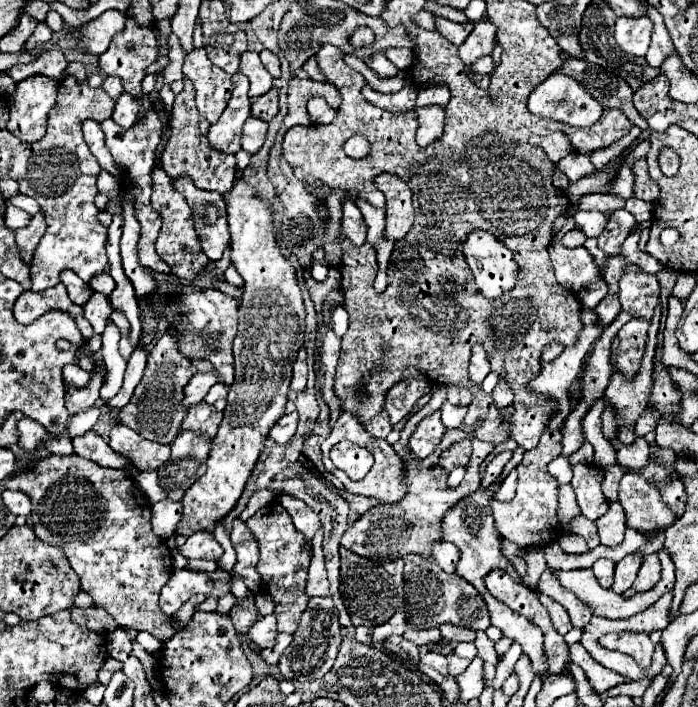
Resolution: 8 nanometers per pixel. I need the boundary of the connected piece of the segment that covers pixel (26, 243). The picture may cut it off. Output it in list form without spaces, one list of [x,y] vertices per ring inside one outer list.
[[[42,213],[34,215],[26,227],[16,231],[16,243],[18,243],[18,249],[22,253],[22,261],[26,265],[32,263],[34,249],[40,243],[40,237],[44,235],[44,231],[46,231],[46,223],[44,223],[44,215]]]

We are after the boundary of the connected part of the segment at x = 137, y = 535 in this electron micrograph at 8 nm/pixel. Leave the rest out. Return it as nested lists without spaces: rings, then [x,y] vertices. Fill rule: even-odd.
[[[48,455],[34,463],[34,467],[24,467],[20,473],[6,481],[6,489],[26,491],[32,499],[30,525],[38,539],[62,547],[72,569],[82,581],[82,591],[90,593],[94,603],[106,609],[114,621],[124,629],[148,631],[160,643],[172,639],[184,625],[178,623],[174,615],[166,615],[160,605],[160,589],[172,575],[172,553],[164,539],[158,539],[150,527],[152,503],[138,489],[134,479],[126,471],[104,469],[90,463],[78,455]]]

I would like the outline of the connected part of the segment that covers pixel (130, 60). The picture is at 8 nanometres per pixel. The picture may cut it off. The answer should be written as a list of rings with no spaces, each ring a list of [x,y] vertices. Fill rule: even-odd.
[[[130,17],[126,19],[124,31],[120,31],[118,35],[114,35],[114,39],[110,41],[108,51],[104,55],[100,55],[100,59],[98,59],[98,67],[100,67],[102,73],[106,73],[106,75],[118,75],[122,79],[124,91],[130,93],[134,99],[142,99],[142,105],[140,105],[140,111],[138,111],[138,119],[142,119],[148,111],[154,109],[152,99],[148,95],[142,95],[140,85],[142,85],[142,79],[146,77],[148,65],[152,65],[156,59],[158,59],[158,41],[156,41],[154,27],[140,27]]]

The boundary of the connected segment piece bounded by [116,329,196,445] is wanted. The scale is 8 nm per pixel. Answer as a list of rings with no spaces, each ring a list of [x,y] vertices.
[[[170,329],[152,347],[152,351],[148,353],[148,365],[146,365],[144,377],[138,383],[130,403],[118,411],[118,419],[116,419],[118,425],[126,425],[134,431],[144,431],[146,439],[156,441],[156,443],[164,443],[164,445],[170,445],[180,433],[182,419],[188,413],[188,407],[182,405],[184,387],[196,373],[194,363],[186,355],[180,353],[174,333],[176,331]]]

